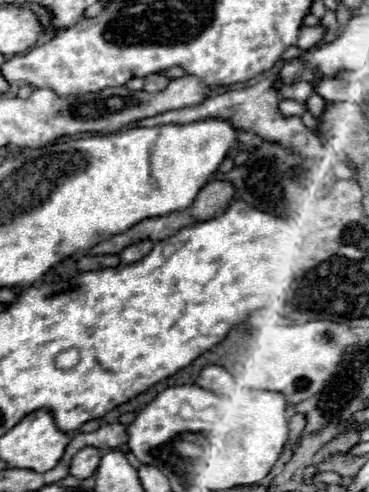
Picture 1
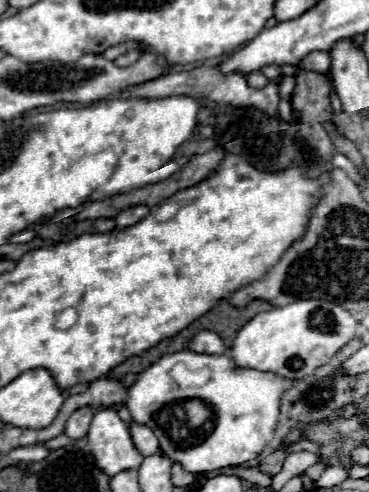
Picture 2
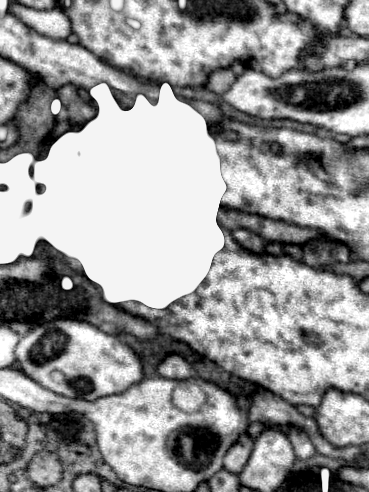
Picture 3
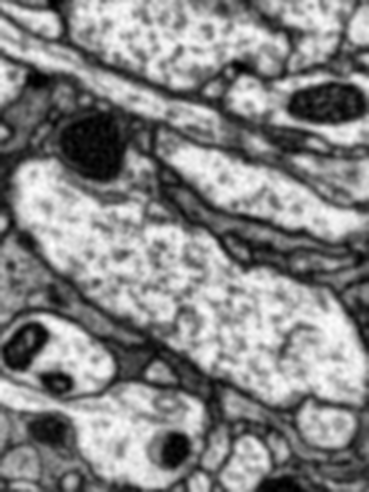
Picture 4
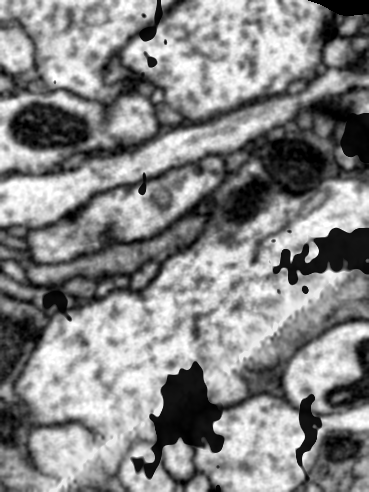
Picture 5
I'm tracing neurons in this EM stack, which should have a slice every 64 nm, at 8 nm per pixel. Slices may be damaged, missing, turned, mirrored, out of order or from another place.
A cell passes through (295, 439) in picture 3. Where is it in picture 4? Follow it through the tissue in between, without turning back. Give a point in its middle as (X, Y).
(279, 448)

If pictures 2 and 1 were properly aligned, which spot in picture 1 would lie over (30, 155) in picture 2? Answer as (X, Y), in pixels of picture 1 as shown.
(59, 186)

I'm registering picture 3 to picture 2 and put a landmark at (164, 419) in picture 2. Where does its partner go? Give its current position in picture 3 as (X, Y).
(216, 443)

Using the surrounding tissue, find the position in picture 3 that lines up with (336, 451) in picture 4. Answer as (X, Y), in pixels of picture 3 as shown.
(358, 441)

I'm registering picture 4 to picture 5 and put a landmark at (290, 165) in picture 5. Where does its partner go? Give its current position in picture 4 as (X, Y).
(94, 138)

